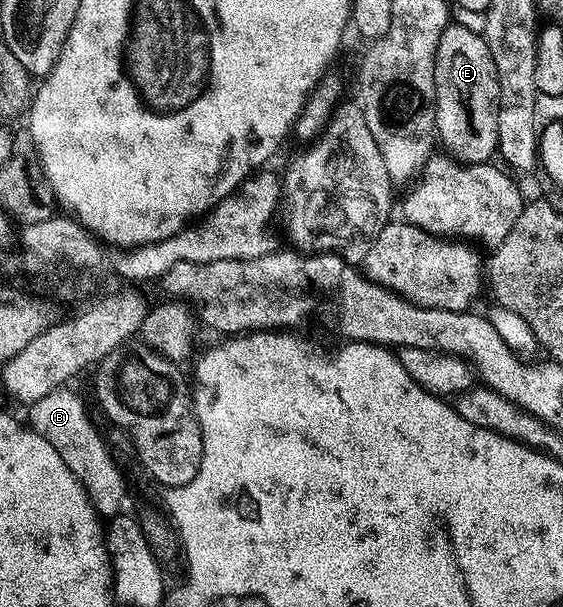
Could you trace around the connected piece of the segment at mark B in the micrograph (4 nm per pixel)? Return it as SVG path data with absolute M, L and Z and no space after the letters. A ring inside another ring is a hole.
M64 385L35 400L28 406L30 428L41 435L61 456L62 462L86 490L91 505L99 516L110 519L117 516L132 516L136 511L135 501L127 491L127 483L103 441L91 423L82 399Z

